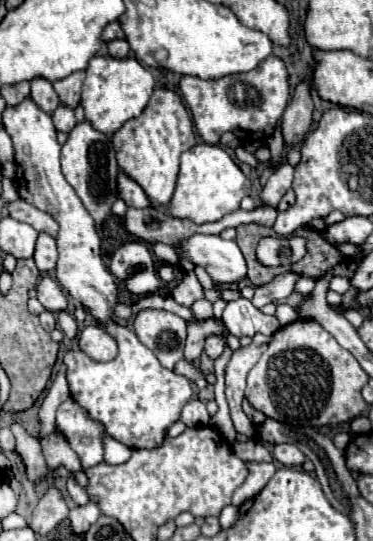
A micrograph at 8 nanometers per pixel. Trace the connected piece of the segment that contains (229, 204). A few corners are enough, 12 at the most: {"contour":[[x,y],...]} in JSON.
{"contour":[[221,145],[181,155],[167,209],[201,225],[239,209],[251,181]]}

